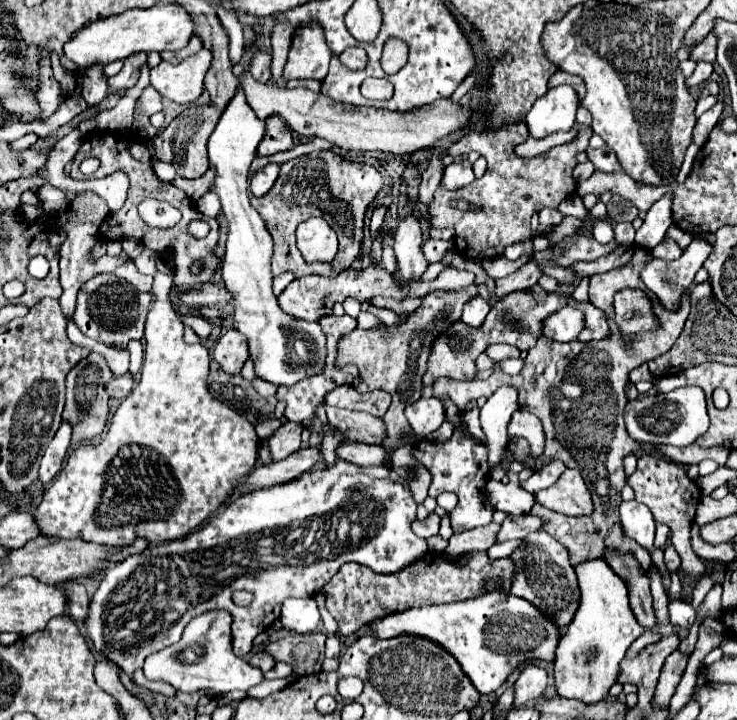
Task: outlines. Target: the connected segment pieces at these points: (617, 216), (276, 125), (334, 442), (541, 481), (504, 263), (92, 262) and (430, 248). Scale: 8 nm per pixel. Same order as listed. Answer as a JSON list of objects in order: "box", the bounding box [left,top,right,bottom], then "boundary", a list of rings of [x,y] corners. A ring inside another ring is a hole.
[{"box":[607,195,639,223],"boundary":[[[614,195],[607,203],[607,217],[613,221],[632,223],[638,215],[639,211],[633,207],[633,203],[619,195]]]},{"box":[257,115,293,155],"boundary":[[[271,115],[265,123],[267,123],[267,133],[259,143],[257,155],[273,155],[293,147],[293,137],[289,127],[277,115]]]},{"box":[322,435,341,466],"boundary":[[[324,435],[322,440],[322,452],[323,457],[326,458],[328,466],[332,466],[331,462],[337,459],[335,450],[341,443],[341,438],[335,435]]]},{"box":[521,461,565,495],"boundary":[[[553,461],[553,463],[549,463],[549,465],[545,465],[543,469],[535,471],[527,481],[523,481],[523,483],[521,483],[521,487],[535,495],[537,491],[547,489],[549,485],[557,483],[557,479],[561,477],[561,473],[563,473],[563,471],[565,471],[565,465],[563,465],[561,461]]]},{"box":[481,254,533,280],"boundary":[[[530,254],[512,261],[501,255],[491,259],[485,259],[481,264],[488,276],[497,280],[517,271],[517,269],[530,261],[532,256],[533,255]]]},{"box":[59,193,125,319],"boundary":[[[81,193],[75,197],[75,201],[71,203],[71,207],[67,209],[67,221],[63,223],[63,231],[67,235],[65,243],[61,245],[61,257],[59,257],[59,267],[61,267],[61,287],[63,287],[63,295],[59,299],[61,303],[61,311],[65,315],[65,319],[73,319],[73,313],[75,313],[75,301],[77,301],[77,291],[81,289],[81,285],[91,279],[93,275],[103,272],[114,272],[114,269],[125,263],[125,257],[123,256],[109,256],[105,254],[100,259],[91,259],[91,251],[93,251],[93,245],[97,243],[97,231],[99,231],[99,225],[103,223],[103,219],[107,217],[109,213],[109,207],[107,203],[95,195],[95,193]]]},{"box":[423,239,451,263],"boundary":[[[429,239],[425,241],[423,245],[423,253],[427,257],[429,263],[435,263],[435,261],[441,261],[443,253],[451,247],[451,241],[437,241],[437,239]]]}]

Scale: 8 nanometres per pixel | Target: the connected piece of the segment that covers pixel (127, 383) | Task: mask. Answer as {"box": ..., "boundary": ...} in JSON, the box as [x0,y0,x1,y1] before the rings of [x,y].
{"box":[106,375,134,400],"boundary":[[[130,375],[114,377],[107,385],[106,390],[111,398],[123,400],[132,391],[134,380]]]}

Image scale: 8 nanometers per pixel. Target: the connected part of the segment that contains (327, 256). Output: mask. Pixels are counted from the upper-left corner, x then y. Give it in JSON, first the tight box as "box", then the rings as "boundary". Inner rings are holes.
{"box":[297,219,338,263],"boundary":[[[309,219],[297,227],[299,249],[307,263],[329,263],[333,261],[338,250],[338,238],[327,221]]]}

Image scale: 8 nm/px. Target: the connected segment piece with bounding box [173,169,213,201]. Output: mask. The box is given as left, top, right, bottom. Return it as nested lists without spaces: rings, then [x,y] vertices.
[[[209,169],[205,175],[201,175],[199,179],[183,179],[183,177],[175,177],[173,185],[179,187],[183,193],[187,193],[189,199],[197,201],[203,193],[207,193],[211,189],[209,181],[213,181],[213,169]]]

